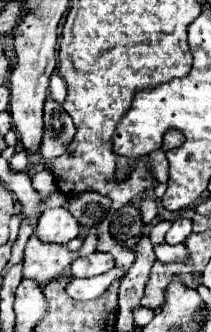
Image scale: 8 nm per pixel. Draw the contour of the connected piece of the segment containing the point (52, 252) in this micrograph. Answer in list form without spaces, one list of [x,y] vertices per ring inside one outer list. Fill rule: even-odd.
[[[92,227],[84,239],[82,247],[77,252],[72,252],[66,245],[58,243],[42,243],[36,239],[36,231],[28,239],[26,251],[24,251],[24,269],[22,275],[26,279],[34,279],[40,285],[50,283],[52,279],[58,279],[66,267],[70,267],[72,259],[88,256],[96,251],[97,231]]]

